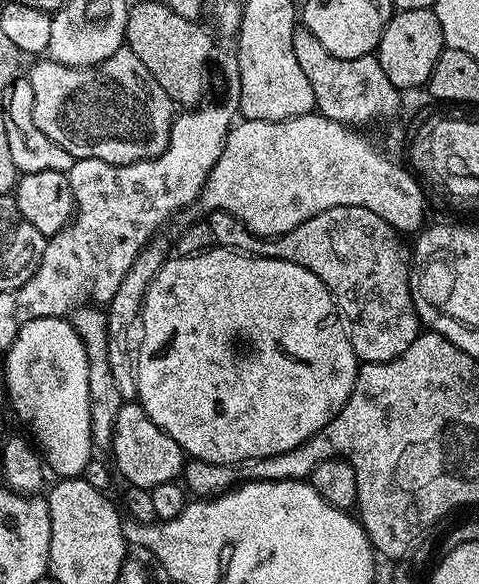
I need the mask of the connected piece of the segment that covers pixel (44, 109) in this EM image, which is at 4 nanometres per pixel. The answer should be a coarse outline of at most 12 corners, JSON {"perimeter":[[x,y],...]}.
{"perimeter":[[130,48],[28,73],[34,121],[75,160],[168,146],[176,106]]}

